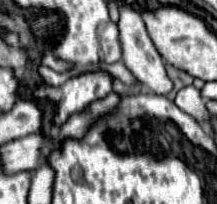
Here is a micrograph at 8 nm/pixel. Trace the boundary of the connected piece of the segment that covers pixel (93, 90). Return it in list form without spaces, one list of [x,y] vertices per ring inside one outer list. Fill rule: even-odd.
[[[93,71],[71,77],[61,87],[43,85],[35,91],[35,97],[39,99],[47,97],[49,101],[57,103],[55,125],[61,125],[69,119],[69,115],[83,111],[91,101],[101,99],[111,91],[113,91],[113,77],[107,71]]]

